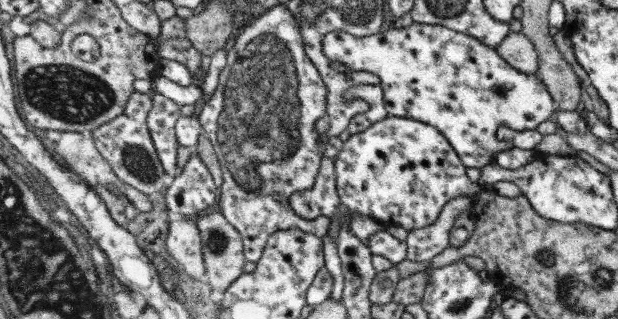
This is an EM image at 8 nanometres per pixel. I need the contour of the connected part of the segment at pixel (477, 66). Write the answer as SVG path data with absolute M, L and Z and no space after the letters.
M413 22L413 24L407 28L395 28L394 26L387 31L377 32L367 37L355 37L346 31L332 31L327 33L323 38L323 54L333 62L337 62L340 65L345 65L354 69L355 71L365 71L374 73L379 76L379 86L384 91L384 102L386 110L389 116L405 117L415 121L422 121L427 125L432 125L435 129L438 129L451 144L451 147L457 152L462 164L465 167L475 167L475 169L481 169L486 165L489 165L494 153L500 151L507 151L513 147L512 143L506 140L497 140L497 129L499 127L509 127L509 129L515 129L515 131L535 130L539 123L551 119L551 115L557 111L557 103L551 97L549 91L545 87L545 84L538 78L536 74L521 73L519 70L511 67L503 58L501 58L495 48L483 45L482 42L475 40L466 33L456 32L454 29L442 25L425 25Z

